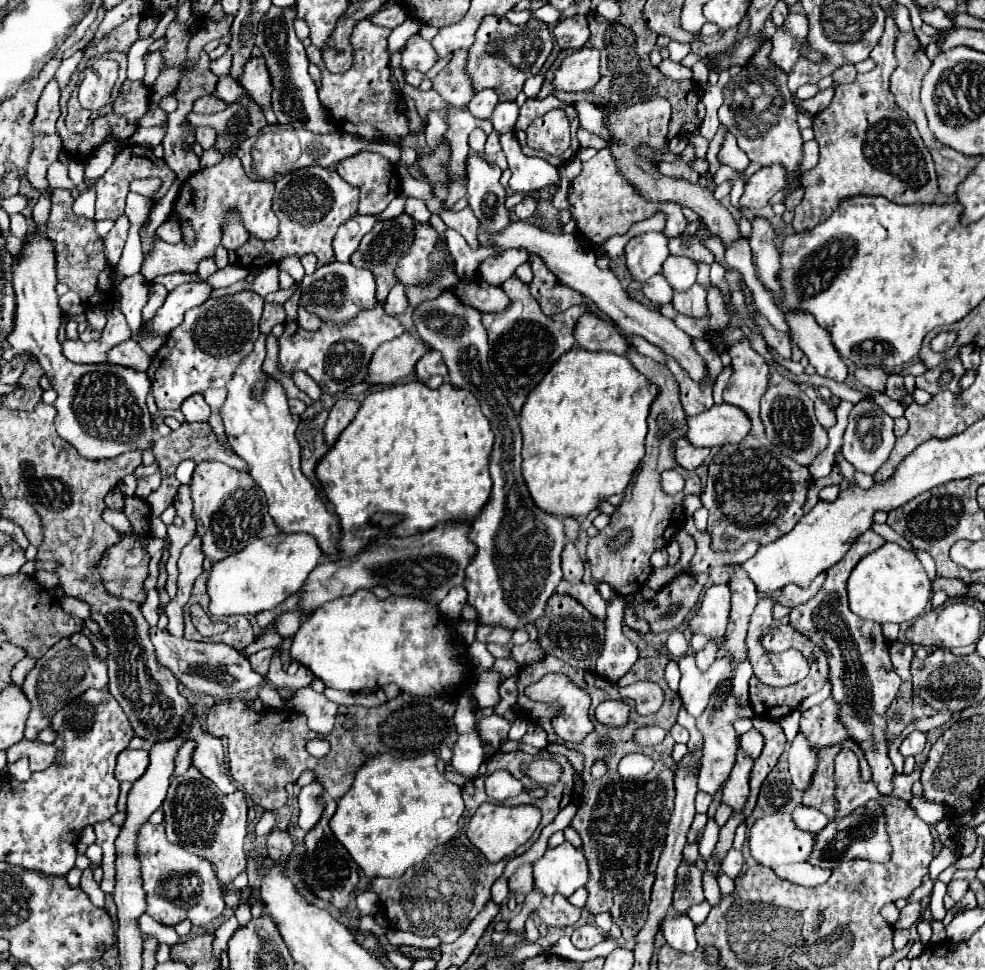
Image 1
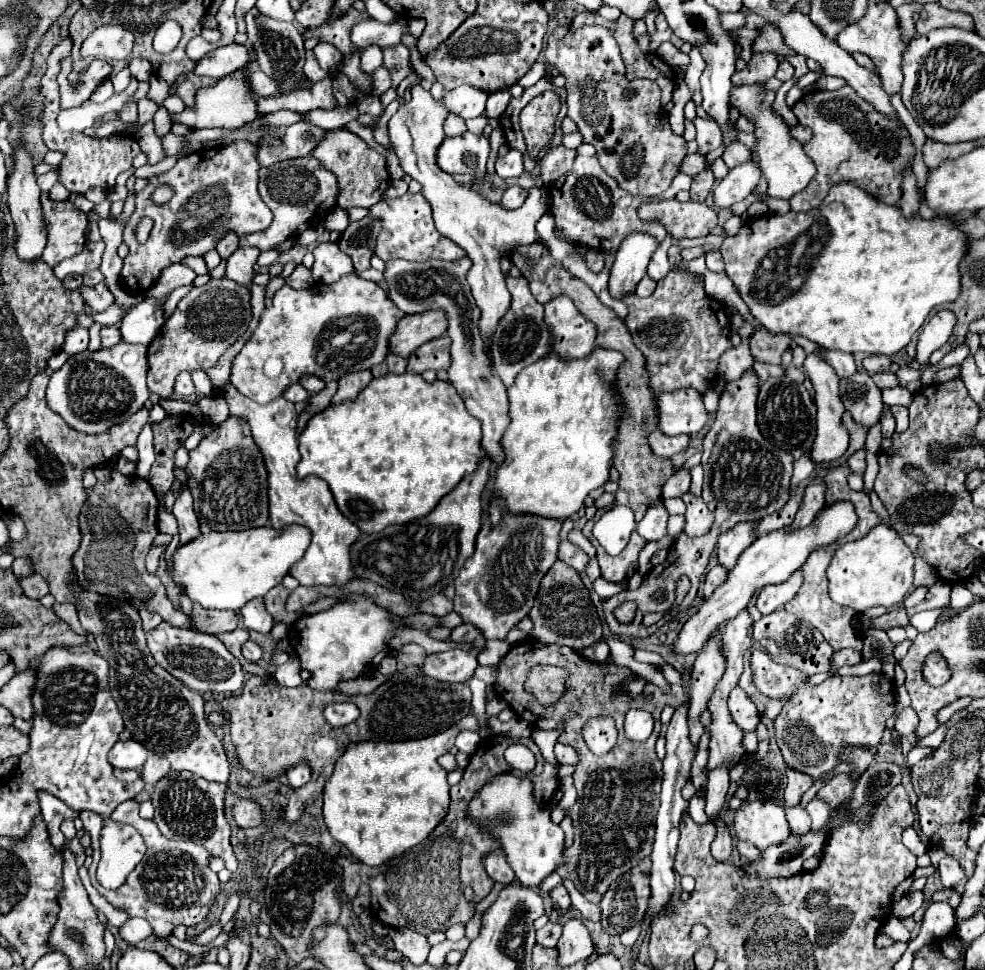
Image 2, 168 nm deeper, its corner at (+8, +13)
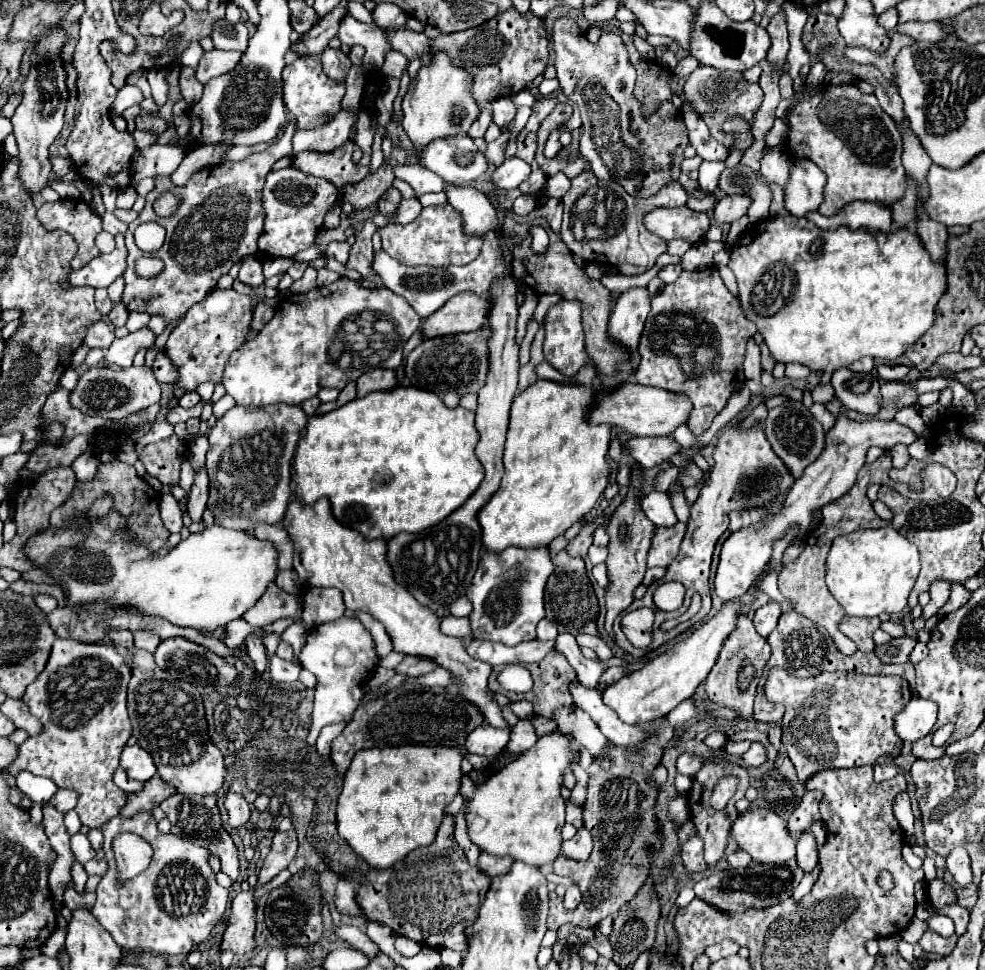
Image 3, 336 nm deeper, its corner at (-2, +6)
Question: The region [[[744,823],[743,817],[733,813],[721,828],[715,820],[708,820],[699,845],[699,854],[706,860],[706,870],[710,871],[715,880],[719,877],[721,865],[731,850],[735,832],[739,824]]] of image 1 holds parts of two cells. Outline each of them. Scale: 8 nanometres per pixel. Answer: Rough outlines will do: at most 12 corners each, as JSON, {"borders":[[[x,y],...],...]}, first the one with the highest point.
{"borders":[[[733,813],[720,828],[706,870],[715,880],[725,856],[732,848],[737,826],[743,817]],[[708,820],[699,845],[699,854],[710,860],[720,826]]]}

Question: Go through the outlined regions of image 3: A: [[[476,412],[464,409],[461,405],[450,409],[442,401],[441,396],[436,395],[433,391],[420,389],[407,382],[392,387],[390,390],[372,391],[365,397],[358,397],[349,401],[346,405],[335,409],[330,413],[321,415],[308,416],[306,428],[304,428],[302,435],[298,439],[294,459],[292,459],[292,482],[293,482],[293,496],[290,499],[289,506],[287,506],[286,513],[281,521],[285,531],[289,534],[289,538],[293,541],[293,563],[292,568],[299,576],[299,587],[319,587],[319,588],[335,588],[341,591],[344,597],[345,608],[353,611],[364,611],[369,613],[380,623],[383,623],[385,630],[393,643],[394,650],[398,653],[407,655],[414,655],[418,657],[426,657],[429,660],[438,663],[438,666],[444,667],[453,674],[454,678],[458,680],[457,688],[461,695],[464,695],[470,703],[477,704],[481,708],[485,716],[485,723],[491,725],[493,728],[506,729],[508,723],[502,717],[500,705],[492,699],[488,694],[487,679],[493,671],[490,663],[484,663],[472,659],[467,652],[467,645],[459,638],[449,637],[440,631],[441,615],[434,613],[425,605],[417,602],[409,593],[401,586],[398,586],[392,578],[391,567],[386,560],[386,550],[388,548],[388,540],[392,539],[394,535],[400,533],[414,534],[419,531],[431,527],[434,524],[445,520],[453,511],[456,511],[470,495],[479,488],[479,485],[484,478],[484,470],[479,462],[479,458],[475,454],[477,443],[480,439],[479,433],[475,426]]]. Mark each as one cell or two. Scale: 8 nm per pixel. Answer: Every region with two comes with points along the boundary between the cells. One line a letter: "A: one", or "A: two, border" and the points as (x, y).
A: two, border (293, 495), (307, 504), (326, 496), (332, 514), (340, 522), (365, 538), (386, 541)

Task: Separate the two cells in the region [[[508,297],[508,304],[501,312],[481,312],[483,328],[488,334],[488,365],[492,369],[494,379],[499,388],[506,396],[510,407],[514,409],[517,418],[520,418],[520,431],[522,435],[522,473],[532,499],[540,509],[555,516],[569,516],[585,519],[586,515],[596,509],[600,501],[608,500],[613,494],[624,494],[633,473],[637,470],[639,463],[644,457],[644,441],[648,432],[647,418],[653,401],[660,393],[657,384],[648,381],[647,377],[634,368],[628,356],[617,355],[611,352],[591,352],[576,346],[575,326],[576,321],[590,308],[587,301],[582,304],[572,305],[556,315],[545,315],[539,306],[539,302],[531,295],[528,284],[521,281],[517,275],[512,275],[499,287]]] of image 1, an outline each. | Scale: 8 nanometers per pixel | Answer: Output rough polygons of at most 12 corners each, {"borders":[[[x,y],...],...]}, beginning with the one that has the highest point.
{"borders":[[[517,275],[481,312],[488,365],[517,418],[576,346],[584,301],[545,315]],[[574,346],[520,416],[522,473],[555,516],[624,494],[660,393]]]}

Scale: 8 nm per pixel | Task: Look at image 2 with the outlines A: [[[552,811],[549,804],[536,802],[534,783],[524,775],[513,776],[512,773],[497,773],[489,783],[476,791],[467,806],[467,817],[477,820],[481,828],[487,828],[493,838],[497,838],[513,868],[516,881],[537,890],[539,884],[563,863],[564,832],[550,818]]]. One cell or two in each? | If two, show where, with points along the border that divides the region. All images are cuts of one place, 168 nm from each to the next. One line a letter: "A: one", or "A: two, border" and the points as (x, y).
A: one

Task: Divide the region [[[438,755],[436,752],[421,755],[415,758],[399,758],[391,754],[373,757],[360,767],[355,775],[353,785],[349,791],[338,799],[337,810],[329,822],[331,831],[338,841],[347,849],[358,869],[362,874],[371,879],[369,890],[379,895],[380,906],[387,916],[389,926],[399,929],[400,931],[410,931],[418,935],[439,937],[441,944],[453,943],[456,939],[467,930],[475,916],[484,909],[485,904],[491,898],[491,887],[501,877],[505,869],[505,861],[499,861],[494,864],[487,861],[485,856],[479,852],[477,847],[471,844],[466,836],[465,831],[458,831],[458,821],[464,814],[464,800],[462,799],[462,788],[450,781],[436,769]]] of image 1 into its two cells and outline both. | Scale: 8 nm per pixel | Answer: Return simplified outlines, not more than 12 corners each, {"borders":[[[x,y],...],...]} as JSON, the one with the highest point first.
{"borders":[[[436,752],[368,759],[329,822],[360,872],[402,877],[458,832]],[[465,831],[402,877],[372,880],[389,926],[453,943],[505,861]]]}

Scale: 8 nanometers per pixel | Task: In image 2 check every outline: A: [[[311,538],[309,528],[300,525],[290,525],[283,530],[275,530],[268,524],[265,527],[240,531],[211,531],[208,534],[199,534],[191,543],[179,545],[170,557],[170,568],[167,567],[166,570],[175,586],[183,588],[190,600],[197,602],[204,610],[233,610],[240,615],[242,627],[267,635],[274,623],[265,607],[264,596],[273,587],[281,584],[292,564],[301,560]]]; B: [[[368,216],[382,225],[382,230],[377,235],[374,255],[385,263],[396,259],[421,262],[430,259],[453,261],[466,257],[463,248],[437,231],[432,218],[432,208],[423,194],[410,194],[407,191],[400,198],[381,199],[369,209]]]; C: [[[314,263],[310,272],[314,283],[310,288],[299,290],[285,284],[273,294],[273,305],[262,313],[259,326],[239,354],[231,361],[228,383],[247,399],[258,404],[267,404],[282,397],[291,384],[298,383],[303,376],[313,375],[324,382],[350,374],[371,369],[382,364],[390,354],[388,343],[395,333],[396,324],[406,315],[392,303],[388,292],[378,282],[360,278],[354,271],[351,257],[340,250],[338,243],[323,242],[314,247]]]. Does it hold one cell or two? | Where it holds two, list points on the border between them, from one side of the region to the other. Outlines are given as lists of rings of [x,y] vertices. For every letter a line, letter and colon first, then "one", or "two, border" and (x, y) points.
A: two, border (263, 596), (259, 595), (250, 599), (238, 612)
B: one
C: two, border (354, 272), (343, 274), (332, 283), (314, 283)

